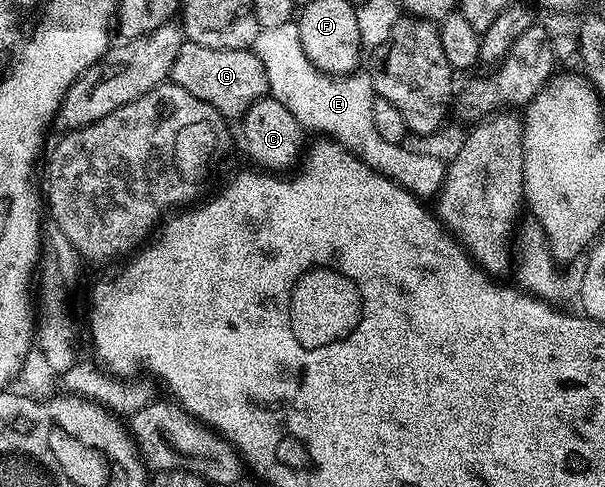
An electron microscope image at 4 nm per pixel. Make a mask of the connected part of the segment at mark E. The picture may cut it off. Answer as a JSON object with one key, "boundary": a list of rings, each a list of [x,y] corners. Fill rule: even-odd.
{"boundary":[[[293,20],[283,23],[281,27],[259,29],[252,46],[254,54],[264,63],[264,75],[268,75],[268,93],[275,97],[292,115],[296,115],[296,123],[300,123],[303,130],[316,129],[320,135],[331,135],[335,140],[345,145],[350,152],[356,154],[365,165],[372,167],[380,175],[392,179],[397,185],[402,185],[419,199],[433,198],[441,190],[446,180],[447,162],[433,157],[430,153],[414,154],[406,149],[405,144],[387,143],[380,139],[380,131],[376,131],[376,122],[372,119],[372,103],[375,99],[374,78],[369,72],[355,71],[345,75],[327,73],[310,58],[310,54],[302,46],[300,31]]]}

